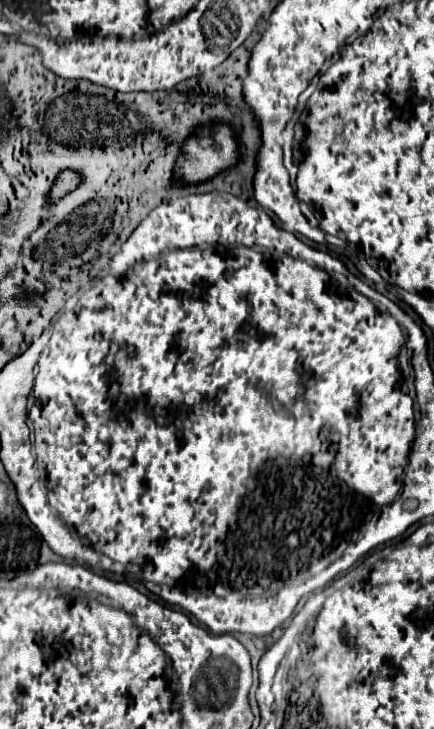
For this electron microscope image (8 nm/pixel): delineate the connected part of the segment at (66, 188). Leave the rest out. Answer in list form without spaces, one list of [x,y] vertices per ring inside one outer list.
[[[64,169],[60,171],[60,175],[56,177],[56,181],[52,183],[50,191],[46,193],[46,203],[58,203],[60,199],[64,199],[68,193],[72,193],[80,183],[84,181],[84,175],[78,173],[76,169]]]

